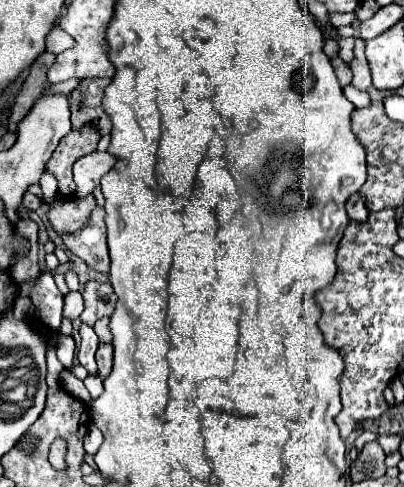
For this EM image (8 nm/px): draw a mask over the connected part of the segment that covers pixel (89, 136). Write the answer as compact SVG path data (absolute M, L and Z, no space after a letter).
M88 123L74 133L68 133L64 141L56 145L56 151L46 163L46 171L50 171L58 179L58 197L70 199L74 195L74 181L72 181L72 165L82 155L96 151L96 143L100 139L100 131L96 131L94 123Z

